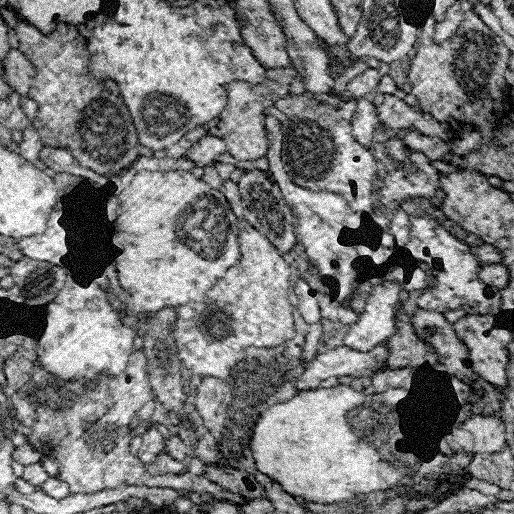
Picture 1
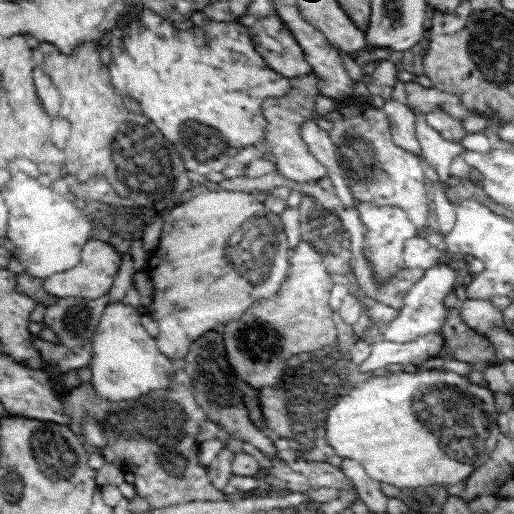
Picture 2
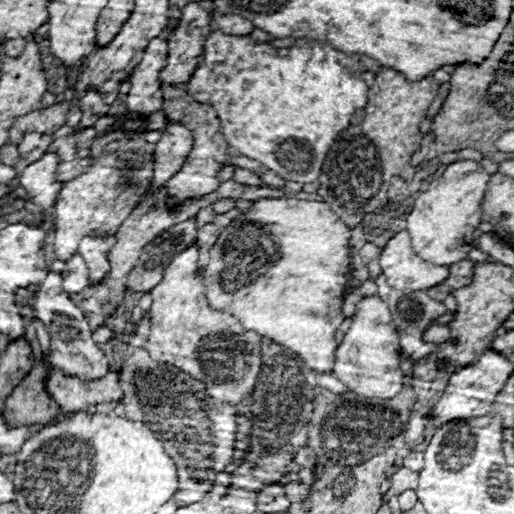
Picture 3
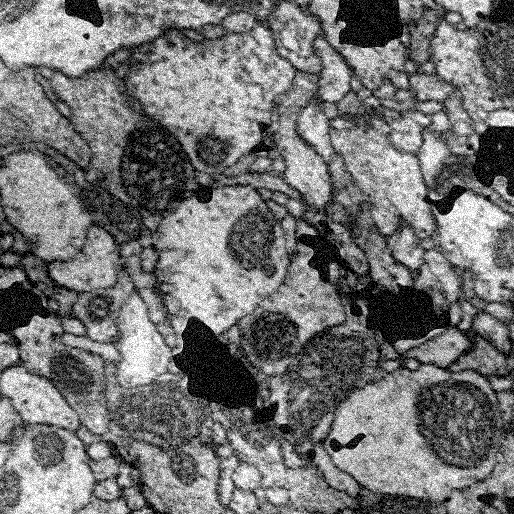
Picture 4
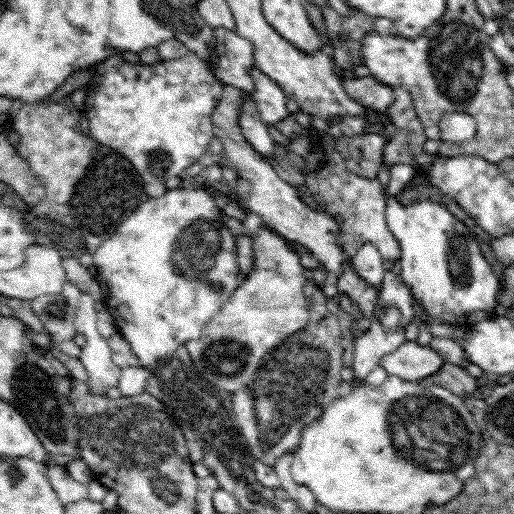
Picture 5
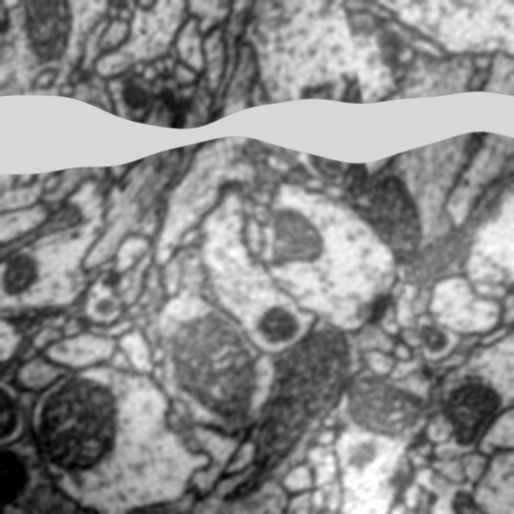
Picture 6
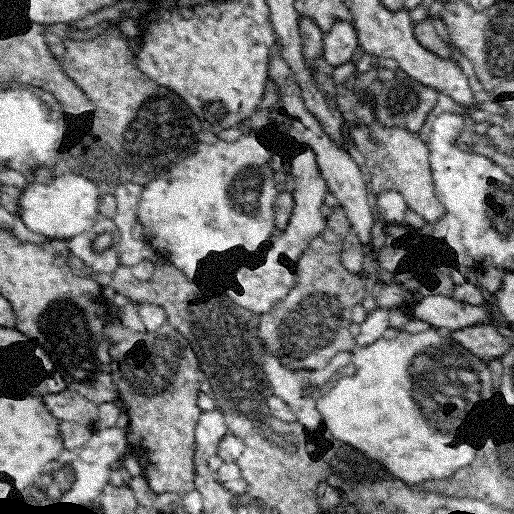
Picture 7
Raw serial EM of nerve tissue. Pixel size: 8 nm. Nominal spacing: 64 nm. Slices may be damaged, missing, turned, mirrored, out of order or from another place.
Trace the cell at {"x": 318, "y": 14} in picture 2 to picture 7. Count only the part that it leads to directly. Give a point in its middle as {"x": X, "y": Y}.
{"x": 386, "y": 34}

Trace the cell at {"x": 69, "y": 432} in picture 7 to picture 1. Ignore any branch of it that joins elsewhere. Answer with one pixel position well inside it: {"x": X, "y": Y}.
{"x": 34, "y": 474}

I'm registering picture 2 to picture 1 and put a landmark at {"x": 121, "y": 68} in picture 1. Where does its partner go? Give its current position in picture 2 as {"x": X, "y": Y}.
{"x": 140, "y": 88}

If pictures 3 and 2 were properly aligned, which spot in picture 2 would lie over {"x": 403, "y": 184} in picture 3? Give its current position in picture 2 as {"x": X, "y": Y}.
{"x": 93, "y": 190}

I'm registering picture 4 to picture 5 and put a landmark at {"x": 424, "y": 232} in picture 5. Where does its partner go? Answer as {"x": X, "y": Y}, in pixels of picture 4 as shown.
{"x": 471, "y": 218}

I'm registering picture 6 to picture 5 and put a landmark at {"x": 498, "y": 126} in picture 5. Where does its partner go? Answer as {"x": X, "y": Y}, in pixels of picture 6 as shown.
{"x": 9, "y": 82}

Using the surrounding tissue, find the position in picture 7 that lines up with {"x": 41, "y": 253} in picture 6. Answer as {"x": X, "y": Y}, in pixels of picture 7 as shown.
{"x": 480, "y": 181}

